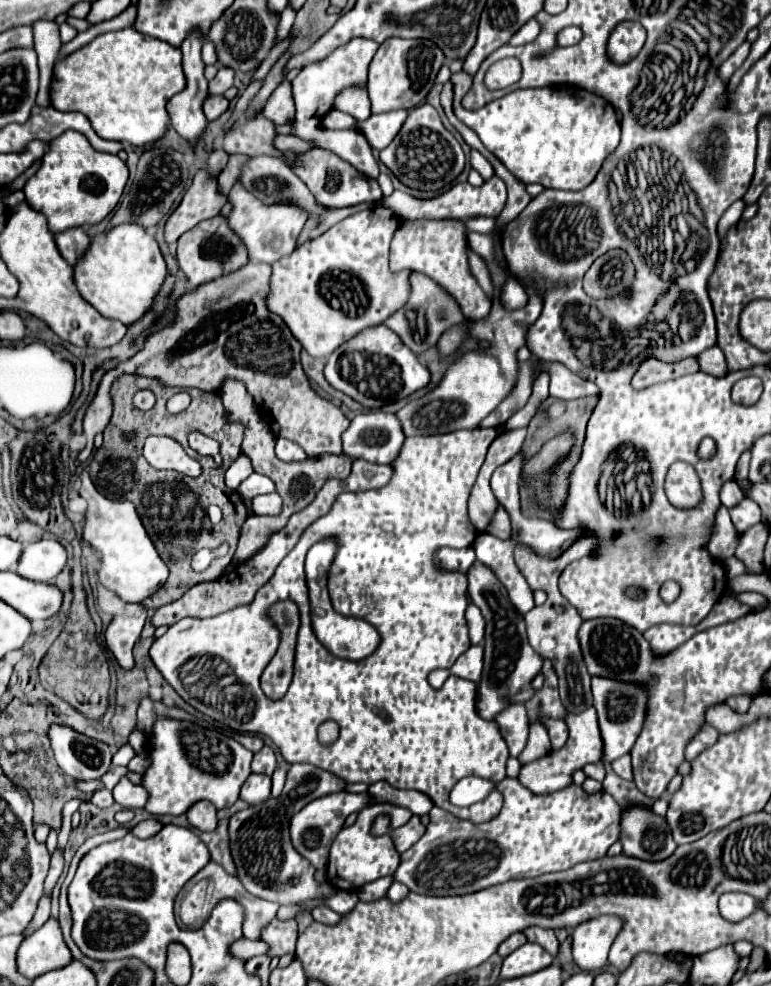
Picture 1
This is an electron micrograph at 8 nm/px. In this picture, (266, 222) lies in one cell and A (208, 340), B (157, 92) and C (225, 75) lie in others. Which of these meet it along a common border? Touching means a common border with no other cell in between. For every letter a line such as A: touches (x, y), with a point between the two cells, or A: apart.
A: touches (261, 261)
B: apart
C: apart

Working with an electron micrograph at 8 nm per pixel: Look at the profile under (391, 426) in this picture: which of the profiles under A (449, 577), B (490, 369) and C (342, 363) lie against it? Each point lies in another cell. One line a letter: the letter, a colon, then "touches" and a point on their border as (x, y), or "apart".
A: touches (399, 452)
B: touches (400, 425)
C: touches (372, 409)

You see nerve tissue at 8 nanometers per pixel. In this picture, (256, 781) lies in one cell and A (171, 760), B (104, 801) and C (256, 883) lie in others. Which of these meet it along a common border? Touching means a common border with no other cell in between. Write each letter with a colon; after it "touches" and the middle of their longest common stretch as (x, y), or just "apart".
A: touches (242, 784)
B: apart
C: touches (259, 802)

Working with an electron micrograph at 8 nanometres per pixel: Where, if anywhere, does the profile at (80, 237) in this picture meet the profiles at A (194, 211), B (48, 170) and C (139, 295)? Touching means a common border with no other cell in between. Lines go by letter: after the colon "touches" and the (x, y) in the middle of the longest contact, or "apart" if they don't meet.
A: apart
B: touches (69, 229)
C: touches (82, 253)

